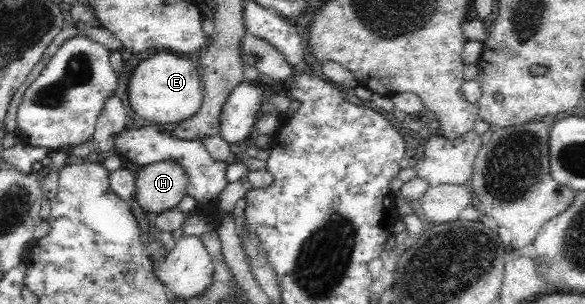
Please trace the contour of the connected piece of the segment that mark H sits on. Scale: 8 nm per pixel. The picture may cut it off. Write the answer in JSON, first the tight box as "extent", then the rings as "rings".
{"extent":[135,158,188,215],"rings":[[[170,158],[141,166],[135,179],[135,197],[144,210],[157,215],[182,201],[188,179],[182,163]]]}

